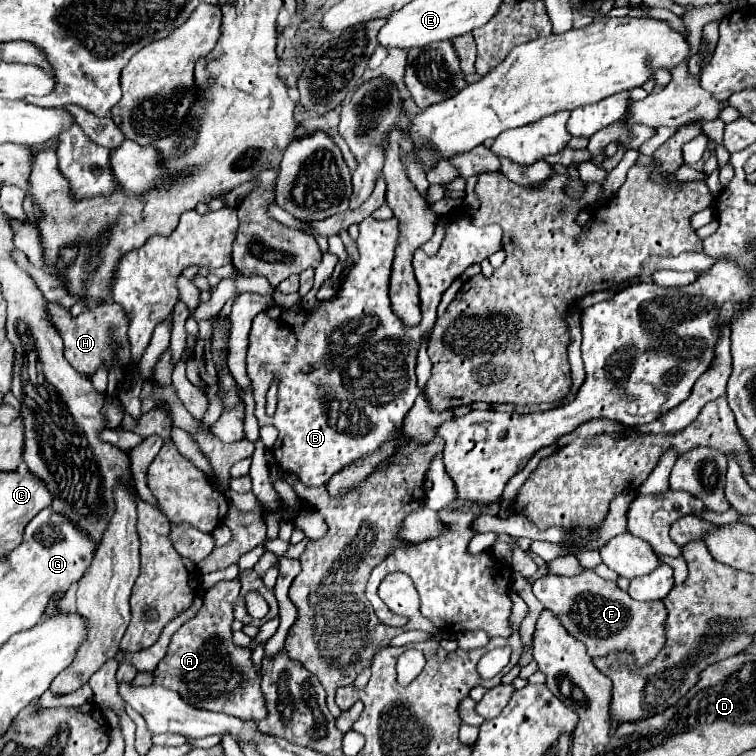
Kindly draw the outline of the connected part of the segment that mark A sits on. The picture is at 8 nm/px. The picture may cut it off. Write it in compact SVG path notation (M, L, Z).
M239 580L217 582L205 592L203 606L195 618L187 620L169 644L165 658L153 672L153 684L175 690L195 708L227 712L243 720L261 722L267 718L267 704L261 690L261 672L251 660L251 648L233 642L233 608L239 598Z

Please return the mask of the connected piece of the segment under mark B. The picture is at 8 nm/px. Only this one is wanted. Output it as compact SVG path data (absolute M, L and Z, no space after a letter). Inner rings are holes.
M449 214L441 222L445 228L445 238L441 242L439 252L427 256L421 248L417 248L413 254L413 270L419 284L423 312L423 320L419 326L409 328L401 320L397 320L389 302L389 276L395 246L399 240L399 220L395 216L383 222L365 218L359 224L359 260L355 262L353 270L343 278L337 296L333 296L327 302L319 302L313 310L301 308L299 312L289 312L281 306L271 306L253 318L246 368L255 386L255 416L259 424L273 424L279 430L279 438L273 448L275 460L285 472L293 472L305 486L327 484L333 474L341 472L343 468L361 460L363 456L377 452L385 442L389 442L391 434L403 434L405 416L413 408L419 390L415 376L417 352L425 336L429 336L435 326L435 312L443 292L451 286L455 278L463 274L467 266L475 262L479 264L483 258L489 258L501 248L503 232L497 224L479 228L465 214ZM333 346L343 346L343 352L333 354ZM275 376L281 378L279 412L275 412L275 416L270 418L265 411L266 393Z

